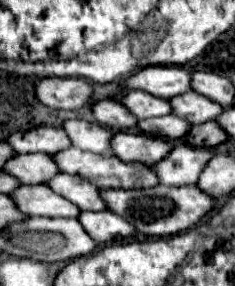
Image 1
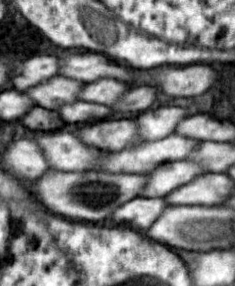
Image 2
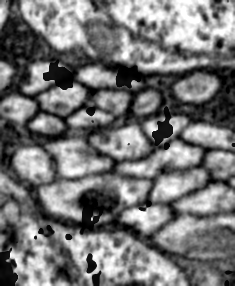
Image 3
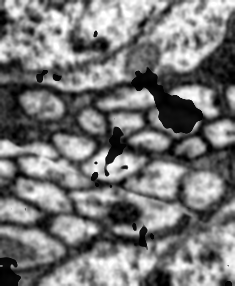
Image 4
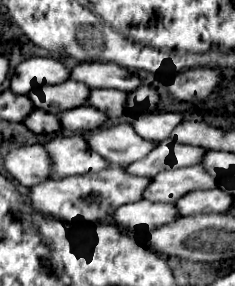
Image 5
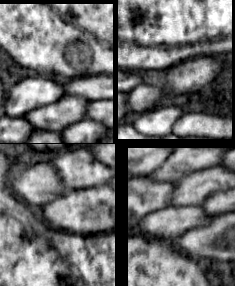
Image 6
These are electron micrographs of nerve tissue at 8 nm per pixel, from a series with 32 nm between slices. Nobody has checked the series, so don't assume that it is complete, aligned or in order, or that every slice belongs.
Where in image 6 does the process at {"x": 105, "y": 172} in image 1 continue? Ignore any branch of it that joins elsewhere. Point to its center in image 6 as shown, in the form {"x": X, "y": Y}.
{"x": 187, "y": 160}

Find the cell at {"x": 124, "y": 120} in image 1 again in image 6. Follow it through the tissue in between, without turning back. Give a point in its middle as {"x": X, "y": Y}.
{"x": 142, "y": 100}

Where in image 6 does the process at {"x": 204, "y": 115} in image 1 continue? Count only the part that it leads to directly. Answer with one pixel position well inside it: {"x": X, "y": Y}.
{"x": 69, "y": 110}

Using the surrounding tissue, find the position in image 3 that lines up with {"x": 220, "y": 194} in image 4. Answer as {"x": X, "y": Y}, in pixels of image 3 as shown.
{"x": 21, "y": 170}

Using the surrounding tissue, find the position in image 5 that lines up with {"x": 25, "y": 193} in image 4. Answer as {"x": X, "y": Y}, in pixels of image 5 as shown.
{"x": 186, "y": 183}

